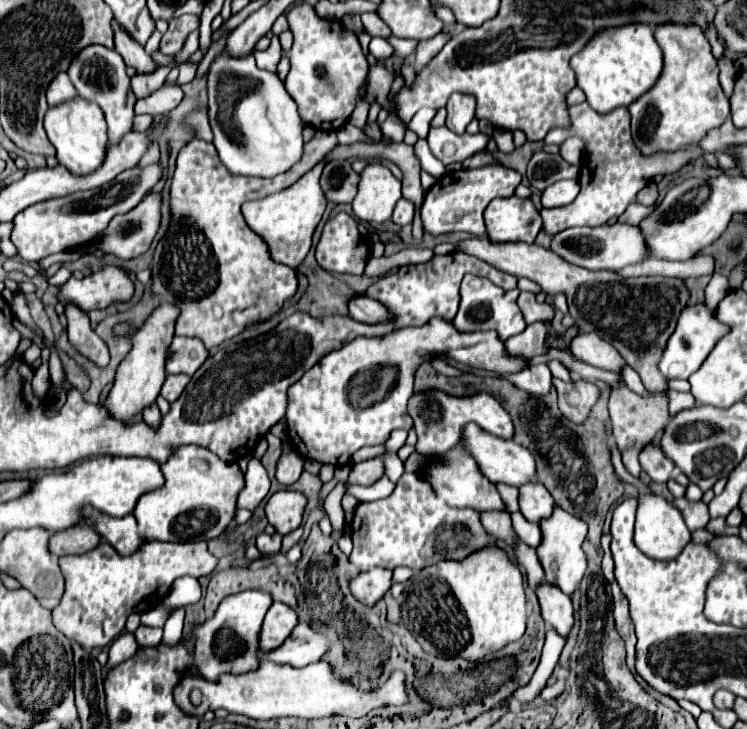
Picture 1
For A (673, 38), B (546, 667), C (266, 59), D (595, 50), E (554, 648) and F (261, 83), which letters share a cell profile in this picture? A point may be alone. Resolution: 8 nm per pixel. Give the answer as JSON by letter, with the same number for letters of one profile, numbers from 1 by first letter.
{"A":1,"B":2,"C":3,"D":4,"E":2,"F":5}

